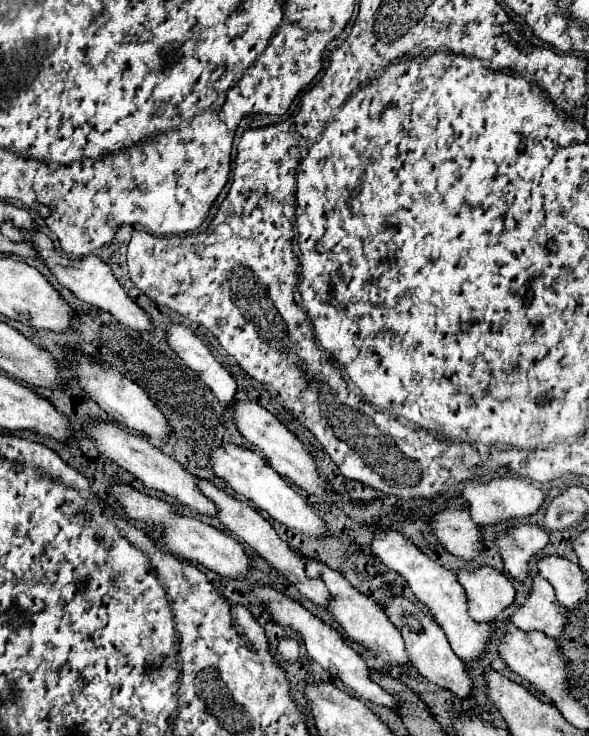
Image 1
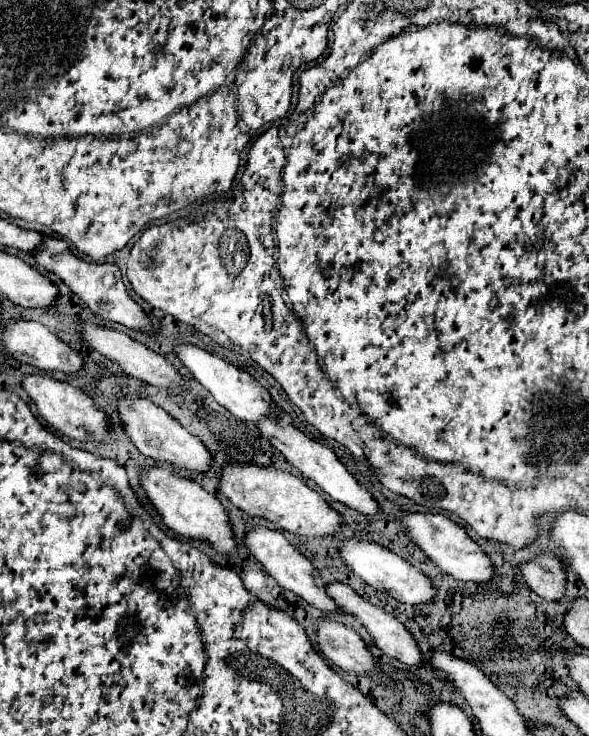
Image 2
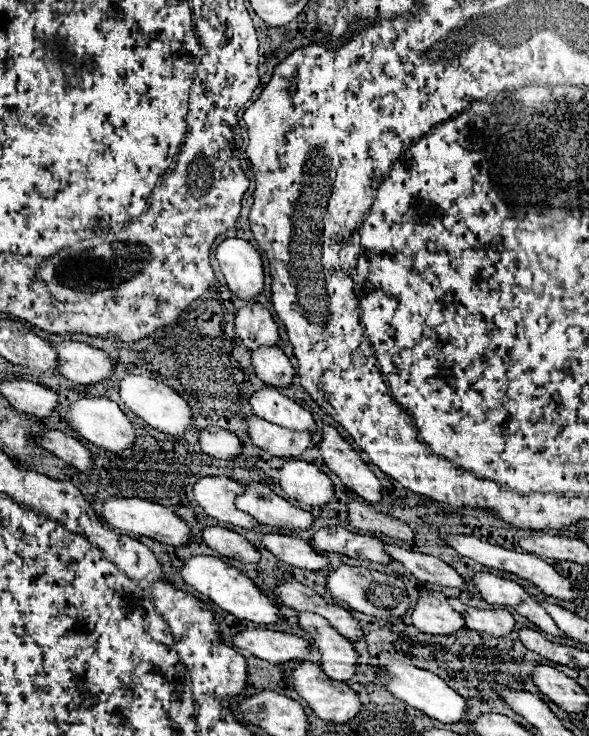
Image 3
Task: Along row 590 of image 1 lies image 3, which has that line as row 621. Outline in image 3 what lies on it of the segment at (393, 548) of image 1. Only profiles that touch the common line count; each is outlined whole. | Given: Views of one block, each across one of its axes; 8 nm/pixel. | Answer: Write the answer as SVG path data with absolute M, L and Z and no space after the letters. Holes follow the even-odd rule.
M444 594L420 596L416 608L412 610L412 624L426 634L456 634L464 628L462 616L448 604Z

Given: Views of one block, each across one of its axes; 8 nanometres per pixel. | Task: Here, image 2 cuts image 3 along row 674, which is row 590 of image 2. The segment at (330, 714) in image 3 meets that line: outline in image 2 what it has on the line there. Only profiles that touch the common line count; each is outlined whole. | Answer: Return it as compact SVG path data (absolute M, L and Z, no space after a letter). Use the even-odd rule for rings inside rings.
M254 528L250 532L246 532L246 538L244 538L244 544L248 548L248 552L266 568L266 572L286 590L298 594L300 598L304 598L310 606L322 610L322 612L328 612L328 614L334 614L334 612L342 612L340 606L336 606L336 602L326 594L326 584L320 582L318 584L318 574L316 574L316 568L312 566L312 562L302 556L286 538L282 532L278 530L270 530L270 528Z

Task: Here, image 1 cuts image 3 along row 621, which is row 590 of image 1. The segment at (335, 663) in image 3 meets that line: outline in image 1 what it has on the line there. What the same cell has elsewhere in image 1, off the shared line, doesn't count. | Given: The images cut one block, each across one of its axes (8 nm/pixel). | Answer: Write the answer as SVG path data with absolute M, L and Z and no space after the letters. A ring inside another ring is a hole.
M198 478L198 490L200 490L208 500L212 500L212 502L216 504L216 508L218 508L216 518L218 518L218 522L220 522L224 528L228 528L228 532L230 532L232 536L238 536L240 540L244 540L258 556L262 556L272 568L276 568L282 576L286 576L286 578L298 588L298 592L300 592L304 598L312 600L312 602L318 604L318 606L326 604L326 600L328 600L330 596L328 596L326 586L322 584L322 580L318 580L318 578L312 580L312 578L308 578L308 576L304 574L304 568L302 568L302 558L304 558L304 556L302 556L298 550L292 550L286 542L282 542L282 540L278 538L276 530L272 528L272 524L270 524L256 508L252 508L252 506L248 506L246 502L240 502L240 500L228 496L224 490L216 488L212 482L202 480L202 478Z

